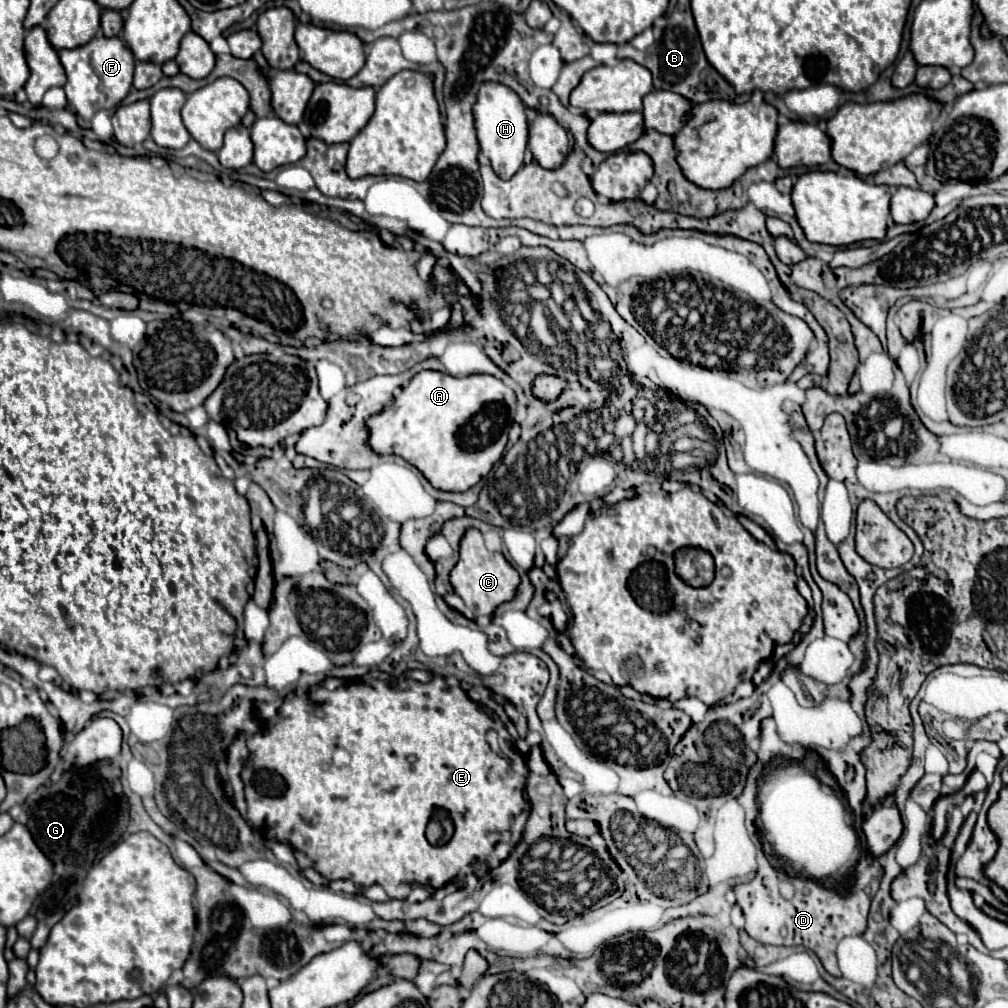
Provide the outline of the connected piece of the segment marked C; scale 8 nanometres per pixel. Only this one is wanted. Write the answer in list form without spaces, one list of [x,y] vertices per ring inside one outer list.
[[[466,531],[462,537],[460,545],[460,561],[450,573],[450,583],[454,585],[454,591],[464,599],[466,607],[478,617],[490,617],[494,611],[516,597],[518,585],[520,585],[520,575],[518,571],[506,561],[502,553],[492,553],[484,545],[484,537],[480,531]]]

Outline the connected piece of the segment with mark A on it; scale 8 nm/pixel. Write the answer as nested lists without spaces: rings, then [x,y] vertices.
[[[420,371],[388,407],[368,417],[368,445],[378,455],[398,455],[406,459],[430,481],[434,489],[464,493],[486,477],[492,465],[502,457],[508,443],[508,425],[514,415],[514,401],[514,391],[492,375],[452,377],[440,371]]]

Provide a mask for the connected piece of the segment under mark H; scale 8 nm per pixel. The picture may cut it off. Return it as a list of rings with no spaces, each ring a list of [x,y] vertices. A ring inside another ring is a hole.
[[[484,83],[474,105],[474,117],[480,149],[490,159],[494,173],[500,179],[512,179],[516,171],[524,165],[524,153],[528,145],[528,121],[524,103],[508,87],[500,83]]]

